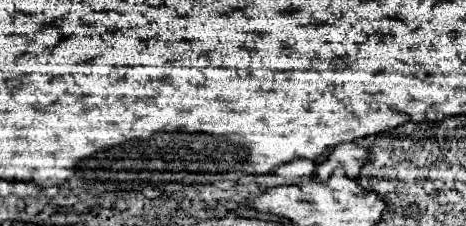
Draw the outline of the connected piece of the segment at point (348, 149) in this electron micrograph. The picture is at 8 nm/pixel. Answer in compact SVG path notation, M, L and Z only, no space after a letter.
M355 142L349 144L337 144L333 152L315 168L315 176L319 180L327 180L335 168L341 168L347 178L355 178L359 174L359 168L363 166L363 160L367 160L367 150Z

